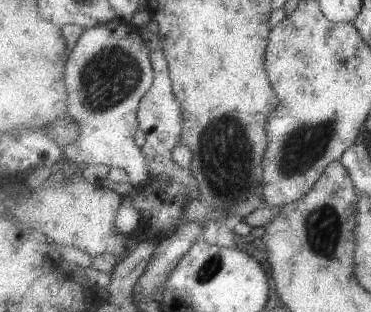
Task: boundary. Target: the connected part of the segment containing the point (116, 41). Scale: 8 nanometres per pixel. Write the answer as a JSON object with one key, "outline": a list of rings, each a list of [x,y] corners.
{"outline":[[[120,18],[106,24],[90,27],[83,32],[74,52],[71,52],[66,68],[68,108],[66,117],[78,122],[80,132],[77,140],[63,151],[64,158],[76,162],[79,169],[87,164],[106,164],[110,169],[122,168],[131,176],[131,183],[142,188],[152,182],[152,172],[143,147],[136,144],[134,136],[139,126],[139,106],[149,88],[155,83],[155,69],[151,61],[151,51],[146,48],[140,30]]]}

